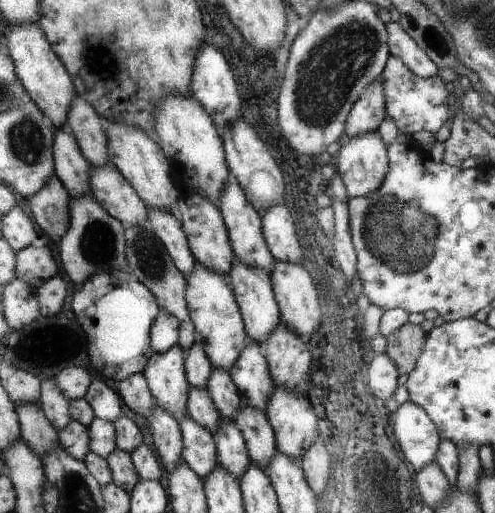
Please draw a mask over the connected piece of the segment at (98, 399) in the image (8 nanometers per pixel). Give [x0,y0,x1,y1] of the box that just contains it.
[84,376,121,422]

